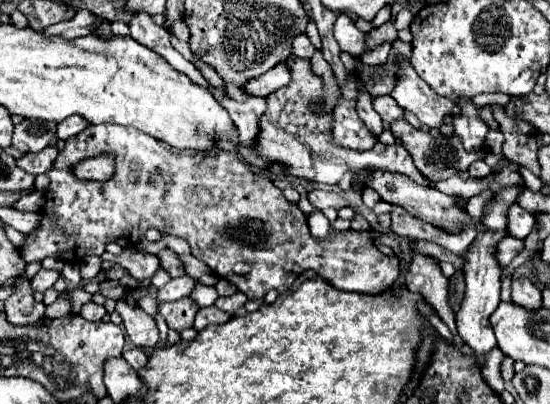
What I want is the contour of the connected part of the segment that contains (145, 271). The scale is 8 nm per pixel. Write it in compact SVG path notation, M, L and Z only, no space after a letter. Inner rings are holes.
M124 249L124 253L120 257L112 257L110 253L102 255L102 259L112 259L118 265L122 265L136 281L142 279L152 279L154 273L160 269L160 261L156 255L142 255L142 253L134 253L134 249Z

